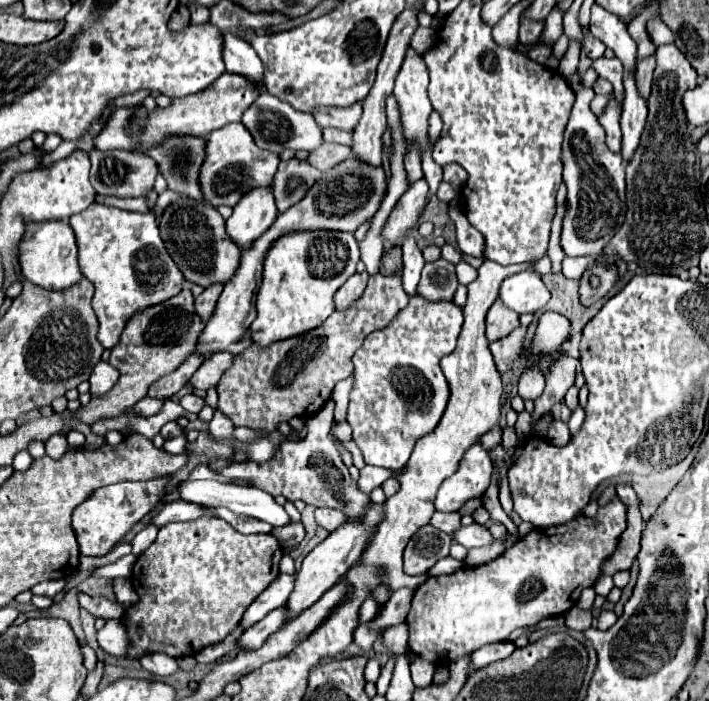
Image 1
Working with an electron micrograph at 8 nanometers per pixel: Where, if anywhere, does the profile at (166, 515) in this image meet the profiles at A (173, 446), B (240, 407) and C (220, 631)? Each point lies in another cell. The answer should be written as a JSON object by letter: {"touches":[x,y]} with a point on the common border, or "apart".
{"A":"apart","B":"apart","C":{"touches":[186,521]}}

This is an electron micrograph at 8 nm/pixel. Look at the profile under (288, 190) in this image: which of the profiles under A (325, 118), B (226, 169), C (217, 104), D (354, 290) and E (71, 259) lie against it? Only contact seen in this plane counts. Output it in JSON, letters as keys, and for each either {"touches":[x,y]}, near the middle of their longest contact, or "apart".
{"A":"apart","B":{"touches":[274,174]},"C":"apart","D":"apart","E":"apart"}

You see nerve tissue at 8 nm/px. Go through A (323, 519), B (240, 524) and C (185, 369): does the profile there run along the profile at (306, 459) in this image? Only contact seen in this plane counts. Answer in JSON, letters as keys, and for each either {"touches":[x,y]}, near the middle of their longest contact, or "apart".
{"A":{"touches":[335,508]},"B":"apart","C":"apart"}

